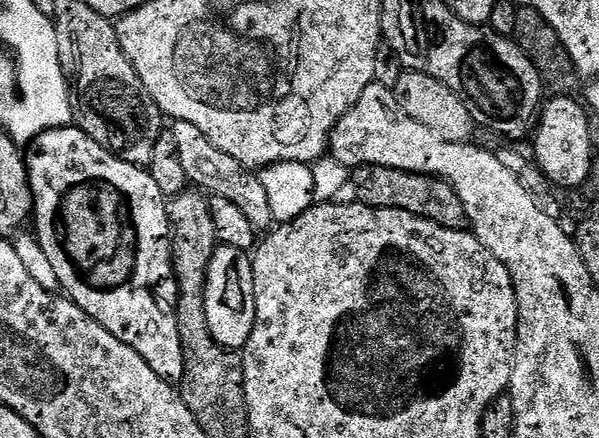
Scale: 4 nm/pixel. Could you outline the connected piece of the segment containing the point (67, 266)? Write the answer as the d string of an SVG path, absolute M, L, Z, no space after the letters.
M75 126L51 128L43 132L41 136L37 136L27 149L26 163L28 165L28 185L32 191L34 224L36 220L34 235L39 240L42 250L46 250L46 258L50 258L50 262L54 266L54 274L58 274L58 282L63 295L73 300L87 316L97 320L103 328L110 330L110 334L114 334L114 338L118 338L118 342L126 342L126 346L130 346L130 350L142 354L142 358L148 363L150 370L154 370L154 374L158 374L173 386L179 385L180 379L184 376L184 355L176 317L178 286L176 285L176 275L172 269L172 224L168 220L168 200L162 194L162 190L158 190L147 167L120 160L110 150L106 150L98 142L94 142L94 138L90 138Z

